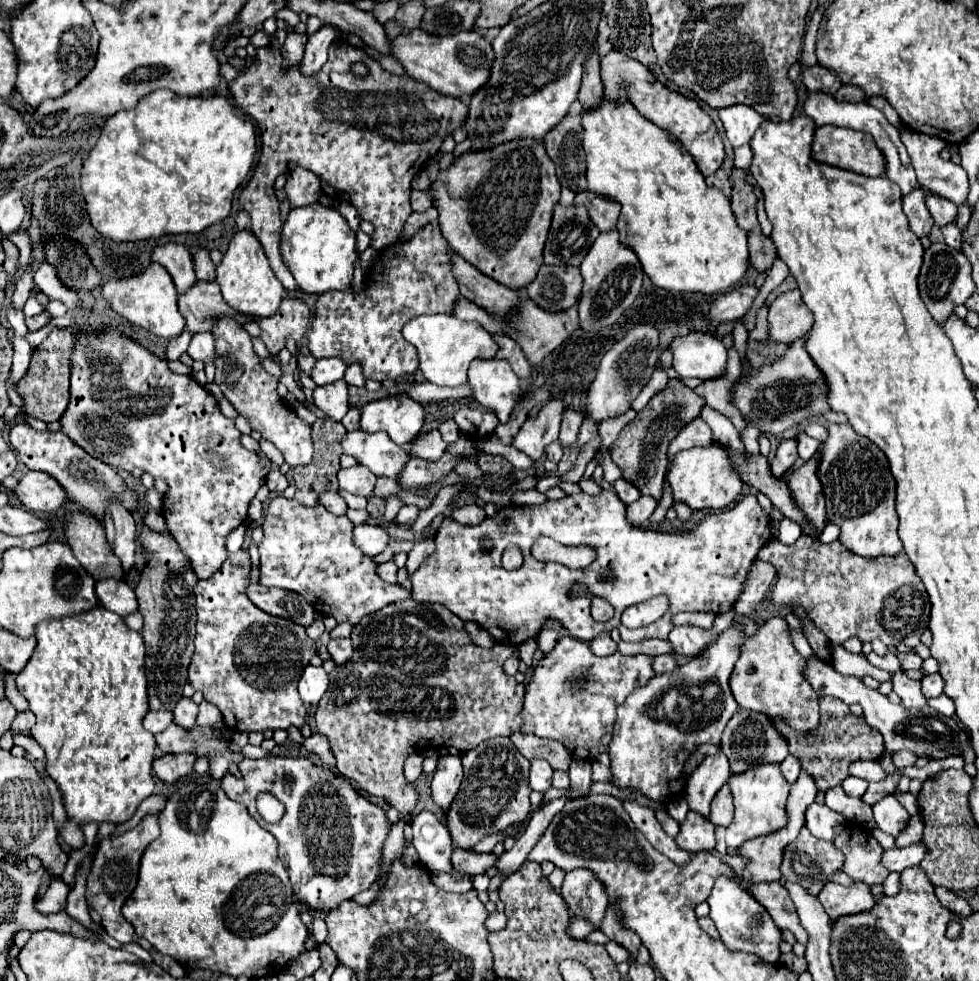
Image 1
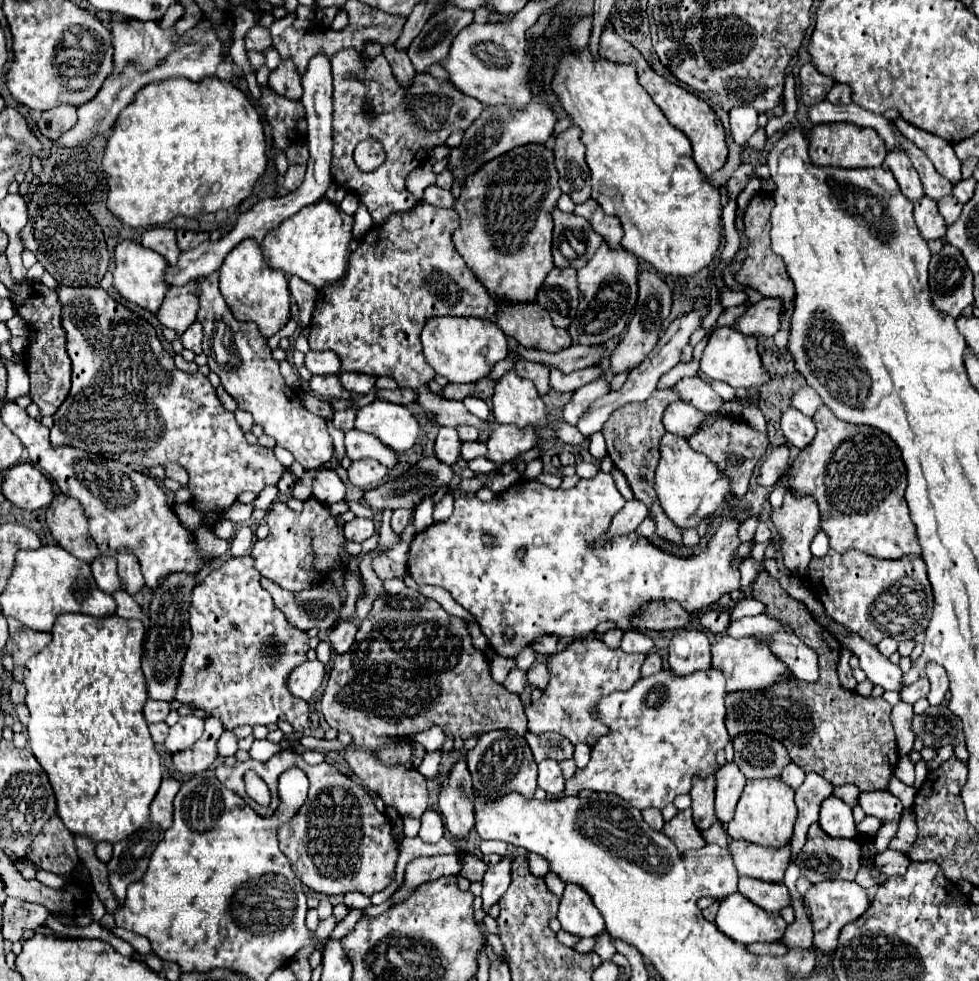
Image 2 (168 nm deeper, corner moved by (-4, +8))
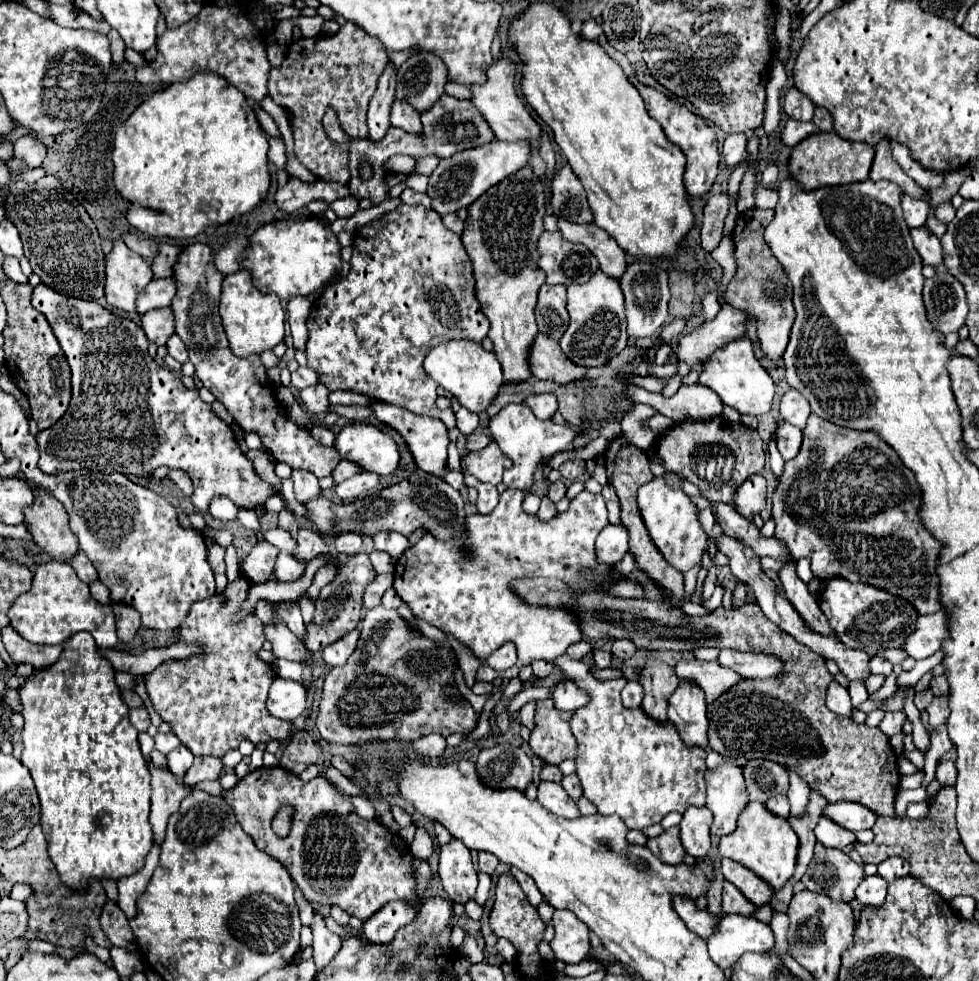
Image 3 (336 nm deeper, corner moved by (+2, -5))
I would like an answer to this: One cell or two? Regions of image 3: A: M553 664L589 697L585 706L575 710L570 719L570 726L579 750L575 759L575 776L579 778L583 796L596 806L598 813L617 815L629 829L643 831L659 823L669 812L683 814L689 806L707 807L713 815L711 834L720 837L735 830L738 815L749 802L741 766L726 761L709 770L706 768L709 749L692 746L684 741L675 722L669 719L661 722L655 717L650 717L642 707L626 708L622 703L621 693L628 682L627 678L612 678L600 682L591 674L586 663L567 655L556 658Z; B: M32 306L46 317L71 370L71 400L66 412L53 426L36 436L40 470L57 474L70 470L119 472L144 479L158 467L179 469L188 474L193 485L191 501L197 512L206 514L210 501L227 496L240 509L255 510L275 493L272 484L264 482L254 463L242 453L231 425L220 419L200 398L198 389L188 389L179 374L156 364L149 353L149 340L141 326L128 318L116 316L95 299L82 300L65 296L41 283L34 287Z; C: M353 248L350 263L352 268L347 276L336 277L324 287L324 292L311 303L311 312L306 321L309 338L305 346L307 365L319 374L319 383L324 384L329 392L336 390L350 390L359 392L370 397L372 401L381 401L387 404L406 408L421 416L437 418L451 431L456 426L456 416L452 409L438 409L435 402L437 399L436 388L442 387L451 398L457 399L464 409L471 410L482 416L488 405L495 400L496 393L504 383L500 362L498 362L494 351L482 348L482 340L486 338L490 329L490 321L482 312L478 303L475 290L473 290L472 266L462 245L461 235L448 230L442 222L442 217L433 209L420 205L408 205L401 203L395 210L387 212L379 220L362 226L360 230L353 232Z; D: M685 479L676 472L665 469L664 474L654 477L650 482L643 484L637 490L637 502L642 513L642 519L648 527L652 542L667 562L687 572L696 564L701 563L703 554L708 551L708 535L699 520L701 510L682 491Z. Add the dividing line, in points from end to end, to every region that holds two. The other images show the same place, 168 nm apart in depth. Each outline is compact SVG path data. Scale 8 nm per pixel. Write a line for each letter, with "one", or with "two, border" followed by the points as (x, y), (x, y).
A: two, border (708, 769), (704, 777), (705, 806)
B: one
C: two, border (480, 342), (465, 338), (447, 339), (434, 345), (425, 354), (423, 370), (439, 386)
D: one

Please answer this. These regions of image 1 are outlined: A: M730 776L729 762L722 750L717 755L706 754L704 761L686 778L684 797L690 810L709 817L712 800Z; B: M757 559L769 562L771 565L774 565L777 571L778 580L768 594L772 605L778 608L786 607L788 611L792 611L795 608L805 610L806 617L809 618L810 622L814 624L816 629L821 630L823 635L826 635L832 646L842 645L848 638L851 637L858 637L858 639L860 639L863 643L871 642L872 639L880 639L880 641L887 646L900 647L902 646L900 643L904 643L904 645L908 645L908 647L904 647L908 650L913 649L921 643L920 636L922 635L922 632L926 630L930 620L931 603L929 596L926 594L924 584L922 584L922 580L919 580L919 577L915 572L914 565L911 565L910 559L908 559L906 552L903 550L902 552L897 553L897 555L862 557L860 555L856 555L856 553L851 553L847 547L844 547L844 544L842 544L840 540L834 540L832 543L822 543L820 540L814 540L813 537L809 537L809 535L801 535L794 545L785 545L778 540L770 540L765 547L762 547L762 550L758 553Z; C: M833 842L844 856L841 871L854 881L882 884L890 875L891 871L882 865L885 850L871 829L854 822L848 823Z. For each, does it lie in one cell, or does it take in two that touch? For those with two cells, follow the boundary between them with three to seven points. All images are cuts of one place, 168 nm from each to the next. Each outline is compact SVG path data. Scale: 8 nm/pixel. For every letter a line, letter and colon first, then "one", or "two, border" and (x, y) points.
A: one
B: one
C: one

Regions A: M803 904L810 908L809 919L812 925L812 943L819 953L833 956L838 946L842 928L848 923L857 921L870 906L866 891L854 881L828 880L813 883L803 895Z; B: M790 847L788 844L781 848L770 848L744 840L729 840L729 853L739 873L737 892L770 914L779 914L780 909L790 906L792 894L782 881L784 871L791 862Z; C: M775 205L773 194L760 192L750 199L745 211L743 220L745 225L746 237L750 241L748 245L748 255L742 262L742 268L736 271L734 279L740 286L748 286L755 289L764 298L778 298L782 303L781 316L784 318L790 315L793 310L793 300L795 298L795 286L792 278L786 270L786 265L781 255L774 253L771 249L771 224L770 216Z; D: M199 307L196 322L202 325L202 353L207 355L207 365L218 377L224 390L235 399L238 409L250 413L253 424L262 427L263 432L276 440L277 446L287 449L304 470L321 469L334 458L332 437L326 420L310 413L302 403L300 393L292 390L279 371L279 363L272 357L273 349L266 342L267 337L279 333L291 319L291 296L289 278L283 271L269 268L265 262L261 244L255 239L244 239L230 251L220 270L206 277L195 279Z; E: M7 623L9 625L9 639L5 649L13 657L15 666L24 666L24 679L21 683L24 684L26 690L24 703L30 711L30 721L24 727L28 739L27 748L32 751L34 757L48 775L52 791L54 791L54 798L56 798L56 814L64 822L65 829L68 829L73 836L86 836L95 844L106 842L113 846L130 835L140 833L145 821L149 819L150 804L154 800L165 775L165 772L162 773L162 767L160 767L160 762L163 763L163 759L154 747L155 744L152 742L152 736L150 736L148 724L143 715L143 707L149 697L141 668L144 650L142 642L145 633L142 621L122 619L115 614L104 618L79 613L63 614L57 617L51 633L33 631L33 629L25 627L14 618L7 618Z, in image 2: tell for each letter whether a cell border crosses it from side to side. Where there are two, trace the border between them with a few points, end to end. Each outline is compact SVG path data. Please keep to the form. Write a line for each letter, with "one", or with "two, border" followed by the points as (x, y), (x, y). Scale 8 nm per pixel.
A: one
B: two, border (739, 876), (743, 875), (767, 882), (782, 883)
C: one
D: two, border (218, 272), (219, 292), (233, 316), (240, 321), (253, 322), (266, 338)
E: two, border (51, 633), (51, 640), (34, 654), (24, 666)

